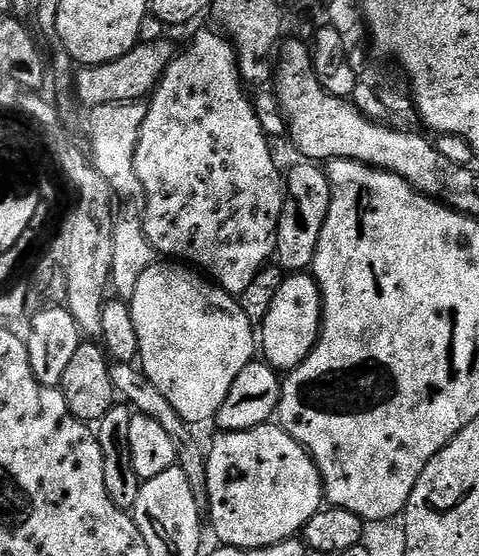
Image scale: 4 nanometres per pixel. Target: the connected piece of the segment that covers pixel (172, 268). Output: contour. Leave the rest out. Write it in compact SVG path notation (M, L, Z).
M157 260L152 266L145 269L143 276L139 276L139 284L135 284L135 292L132 298L128 299L128 303L131 320L135 326L135 336L139 340L137 357L140 371L163 394L166 404L170 405L173 412L186 424L205 422L208 418L209 421L216 419L223 400L227 400L227 396L231 392L231 384L235 384L235 376L239 376L239 372L243 372L243 368L247 368L247 364L254 361L255 358L255 326L246 317L240 301L234 295L226 294L220 286L206 280L196 269L190 268L188 265L178 264L173 260Z

